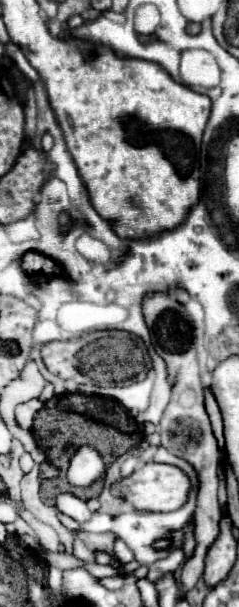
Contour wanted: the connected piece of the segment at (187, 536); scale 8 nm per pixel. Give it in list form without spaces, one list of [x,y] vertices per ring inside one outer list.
[[[190,521],[190,523],[184,525],[184,553],[186,553],[186,557],[192,557],[194,545],[196,545],[196,539],[194,539],[194,523]]]

